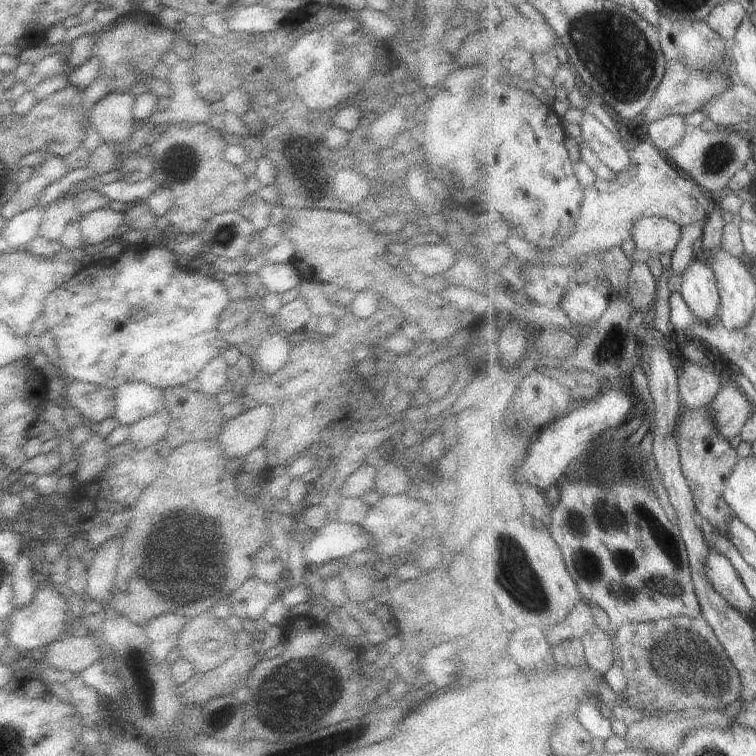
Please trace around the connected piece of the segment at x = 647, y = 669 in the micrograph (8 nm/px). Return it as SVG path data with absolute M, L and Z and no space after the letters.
M701 614L695 618L688 616L667 617L656 621L633 621L623 623L614 633L621 670L627 678L627 686L619 697L632 709L646 710L649 714L663 714L666 711L686 710L692 714L706 709L720 709L735 700L740 700L742 676L735 661L727 654L726 648L715 634L715 629Z

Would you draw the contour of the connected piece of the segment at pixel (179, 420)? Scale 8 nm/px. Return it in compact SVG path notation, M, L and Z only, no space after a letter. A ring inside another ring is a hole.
M185 386L165 388L163 390L163 400L165 407L170 412L168 431L163 439L167 441L167 444L170 444L172 450L187 441L201 441L203 438L215 440L221 432L222 424L229 419L221 412L221 406L215 396L207 396L199 390L189 392ZM205 408L211 408L211 412L207 412Z

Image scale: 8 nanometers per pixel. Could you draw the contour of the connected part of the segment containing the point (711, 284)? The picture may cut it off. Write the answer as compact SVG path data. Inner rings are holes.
M698 257L682 273L680 293L689 308L701 321L716 321L722 298L714 269L703 257Z

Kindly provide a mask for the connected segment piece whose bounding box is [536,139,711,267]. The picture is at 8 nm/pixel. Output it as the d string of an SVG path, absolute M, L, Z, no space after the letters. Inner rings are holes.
M641 139L639 144L632 150L631 166L620 173L613 174L612 178L604 180L597 178L596 181L585 188L585 196L582 200L580 217L576 225L574 235L551 249L539 250L543 254L536 265L565 266L574 263L586 255L595 254L603 249L620 246L625 240L632 238L634 224L643 217L663 217L682 227L706 220L711 206L710 195L691 176L679 171L662 150L651 140Z

